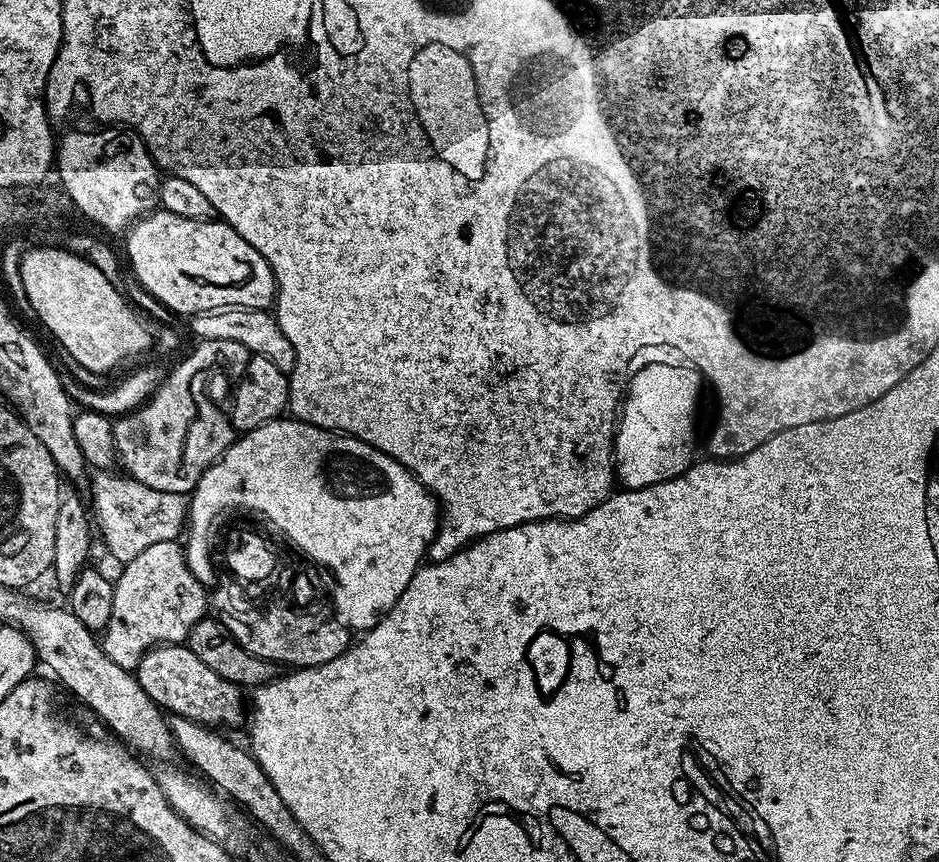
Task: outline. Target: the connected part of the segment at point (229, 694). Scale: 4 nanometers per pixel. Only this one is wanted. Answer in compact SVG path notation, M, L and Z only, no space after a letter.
M157 644L142 658L142 662L138 662L134 675L154 703L172 716L190 718L209 726L236 724L243 716L245 719L245 693L226 682L226 678L218 678L218 674L214 674L214 670L205 666L184 644Z

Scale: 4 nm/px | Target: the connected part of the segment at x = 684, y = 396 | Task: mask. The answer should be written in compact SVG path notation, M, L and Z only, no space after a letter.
M648 364L636 373L633 371L627 381L614 437L614 476L619 483L620 480L624 483L621 485L625 489L647 490L655 484L663 484L670 478L681 476L694 463L692 415L696 412L696 395L700 392L702 377L695 368L680 364Z

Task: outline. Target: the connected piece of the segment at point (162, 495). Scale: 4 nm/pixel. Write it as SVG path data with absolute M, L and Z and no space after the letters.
M95 469L91 473L90 506L109 552L118 563L125 564L157 542L176 540L183 533L190 500L185 493L154 490L126 474L114 473L107 469Z

